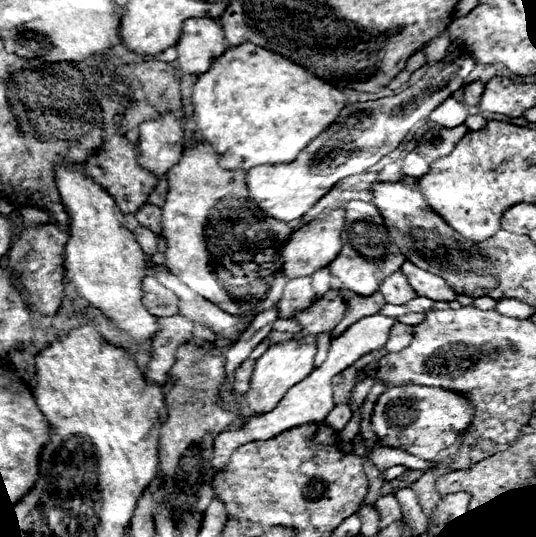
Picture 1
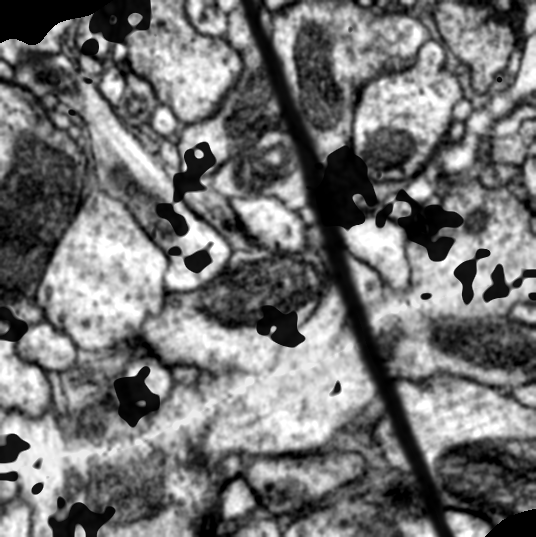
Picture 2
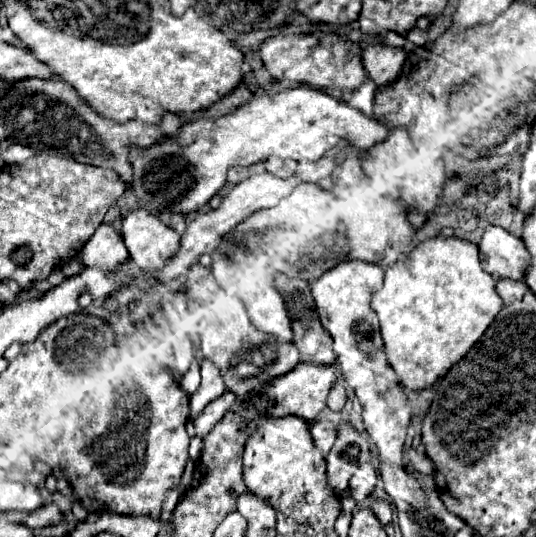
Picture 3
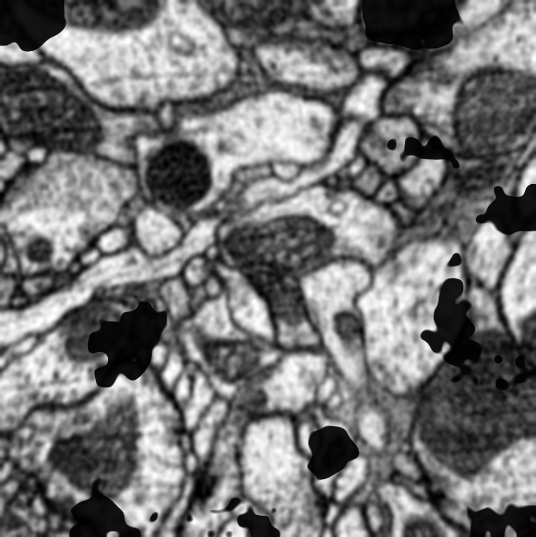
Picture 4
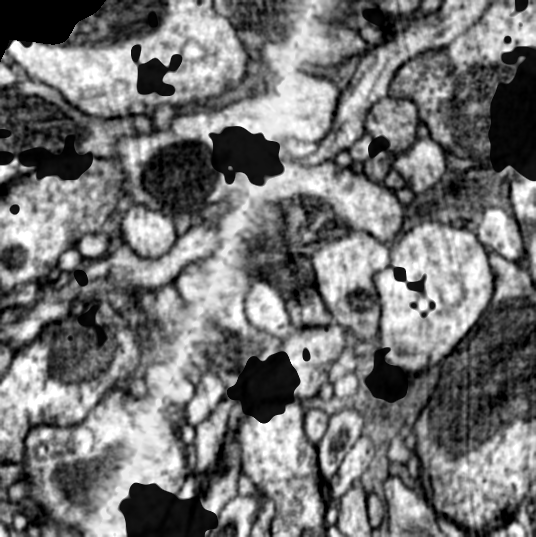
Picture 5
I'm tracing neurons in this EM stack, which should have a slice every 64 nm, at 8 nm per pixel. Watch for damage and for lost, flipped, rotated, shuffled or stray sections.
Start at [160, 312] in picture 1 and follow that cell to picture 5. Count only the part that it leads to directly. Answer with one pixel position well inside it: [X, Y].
[298, 151]

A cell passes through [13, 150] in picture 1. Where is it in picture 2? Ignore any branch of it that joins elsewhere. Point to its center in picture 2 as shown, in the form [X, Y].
[149, 498]

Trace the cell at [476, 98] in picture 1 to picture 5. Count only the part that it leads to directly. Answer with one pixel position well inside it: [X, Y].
[376, 511]

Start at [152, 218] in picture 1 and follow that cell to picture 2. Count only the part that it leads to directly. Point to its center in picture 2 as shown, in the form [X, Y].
[209, 386]

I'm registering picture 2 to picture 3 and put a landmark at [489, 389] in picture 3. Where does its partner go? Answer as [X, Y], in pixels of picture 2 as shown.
[29, 215]

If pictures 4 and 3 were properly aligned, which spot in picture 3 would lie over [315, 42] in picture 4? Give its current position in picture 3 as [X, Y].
[318, 35]

